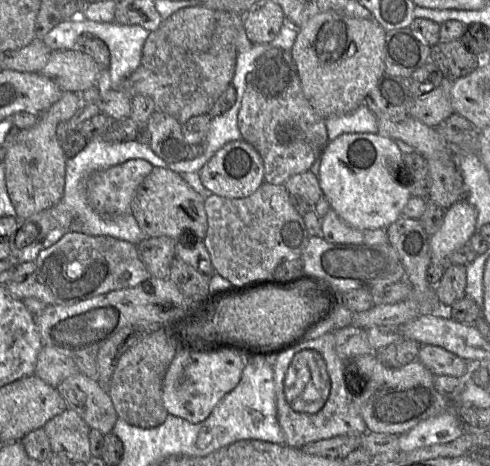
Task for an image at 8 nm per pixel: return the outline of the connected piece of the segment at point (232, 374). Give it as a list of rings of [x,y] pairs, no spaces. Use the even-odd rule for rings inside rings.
[[[229,349],[209,354],[178,350],[163,381],[165,409],[170,415],[192,424],[205,421],[214,407],[239,384],[248,359],[248,356]]]

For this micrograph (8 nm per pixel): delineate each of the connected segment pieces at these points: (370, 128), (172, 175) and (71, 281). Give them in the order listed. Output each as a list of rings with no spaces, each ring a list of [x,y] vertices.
[[[365,101],[353,112],[325,119],[328,141],[335,140],[342,134],[348,133],[378,133],[376,117],[370,113]]]
[[[153,167],[135,193],[131,214],[146,237],[167,236],[176,244],[180,238],[190,234],[204,240],[208,227],[204,201],[180,174],[167,168]]]
[[[67,231],[54,245],[43,248],[34,263],[35,270],[26,280],[2,285],[18,300],[35,298],[45,305],[72,305],[111,291],[134,287],[150,278],[148,270],[138,256],[136,245],[110,236],[89,236]]]

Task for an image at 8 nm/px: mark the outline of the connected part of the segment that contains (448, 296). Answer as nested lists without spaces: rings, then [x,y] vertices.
[[[448,265],[434,291],[442,306],[446,308],[466,296],[466,284],[466,266]]]

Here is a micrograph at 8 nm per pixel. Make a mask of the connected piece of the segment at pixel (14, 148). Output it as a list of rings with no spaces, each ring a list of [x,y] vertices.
[[[63,93],[55,104],[39,114],[34,126],[20,130],[7,148],[2,161],[5,166],[5,182],[18,218],[26,218],[49,209],[62,200],[67,158],[57,139],[56,129],[58,124],[70,120],[81,104],[80,94]]]

